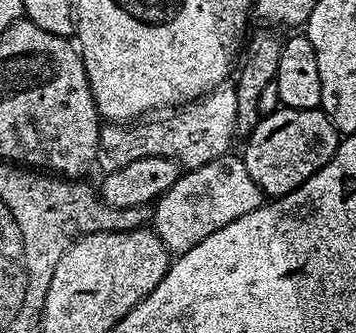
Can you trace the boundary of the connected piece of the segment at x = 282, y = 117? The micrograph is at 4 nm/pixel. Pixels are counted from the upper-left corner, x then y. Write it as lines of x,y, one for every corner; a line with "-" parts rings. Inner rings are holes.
278,108
275,113
265,114
255,129
245,138
244,160
248,175
256,179
267,198
283,197
300,187
324,163
332,159
338,149
340,135
334,130
321,108
287,109

